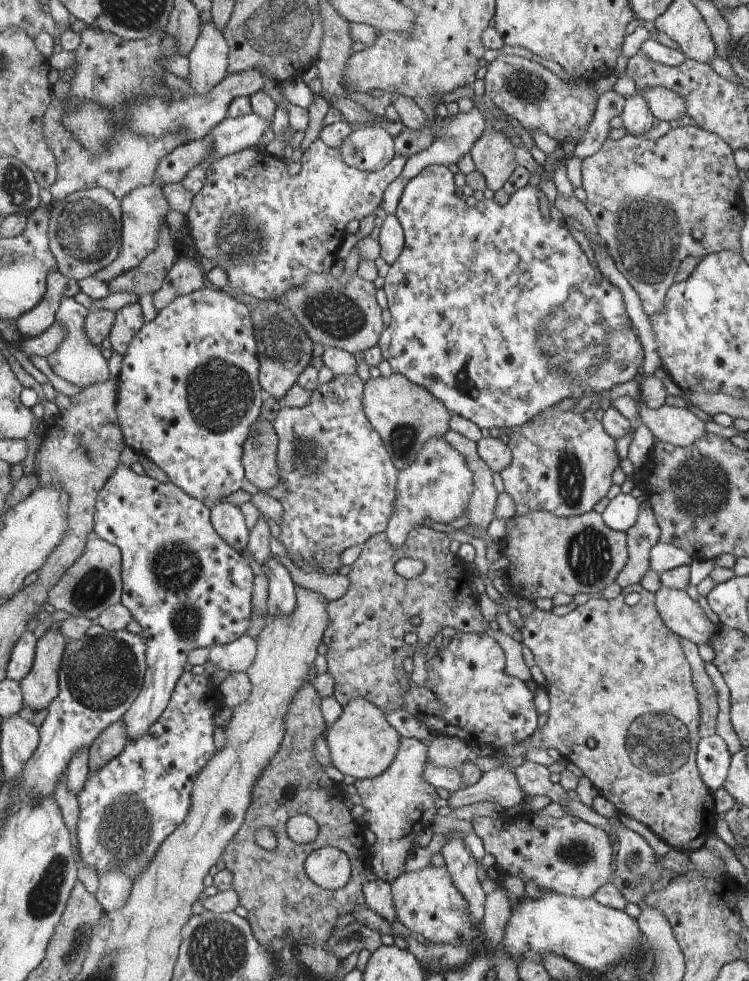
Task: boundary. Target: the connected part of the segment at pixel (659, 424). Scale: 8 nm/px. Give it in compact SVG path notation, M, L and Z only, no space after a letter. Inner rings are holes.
M644 404L638 406L639 422L644 423L655 441L678 447L690 447L707 434L704 422L694 416L689 409L663 405L658 409L648 409Z

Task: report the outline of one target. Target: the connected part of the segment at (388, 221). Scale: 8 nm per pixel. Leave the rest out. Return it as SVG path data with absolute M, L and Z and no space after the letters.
M392 213L382 214L382 219L384 222L380 226L380 236L378 236L381 245L380 257L388 265L392 265L404 250L404 228Z

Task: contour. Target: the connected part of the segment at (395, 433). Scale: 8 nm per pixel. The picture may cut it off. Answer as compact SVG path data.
M392 373L388 378L370 378L364 386L365 416L381 434L385 448L389 450L399 472L414 465L422 448L431 439L445 437L448 433L450 414L447 406L437 400L428 389L416 385L401 373Z

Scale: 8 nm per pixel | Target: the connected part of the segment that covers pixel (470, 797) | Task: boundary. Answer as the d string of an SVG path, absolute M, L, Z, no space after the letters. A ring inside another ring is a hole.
M497 767L487 771L471 786L454 791L448 801L450 807L475 803L493 803L507 810L526 799L524 785L519 784L513 771L506 767Z

